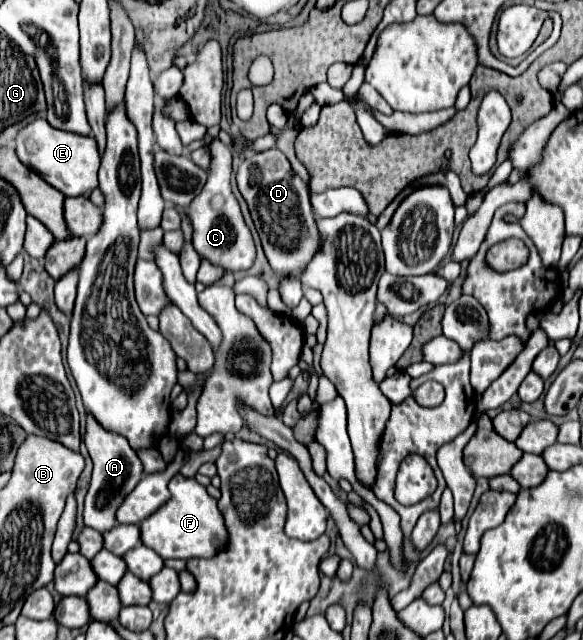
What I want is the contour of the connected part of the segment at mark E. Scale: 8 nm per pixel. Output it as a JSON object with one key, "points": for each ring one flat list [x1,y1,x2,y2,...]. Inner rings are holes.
{"points":[[37,119,21,129,21,133,17,135,17,157,23,165,37,171,49,185,53,185,67,197,89,195,93,189,99,187,99,151,95,137,53,129,45,119]]}

